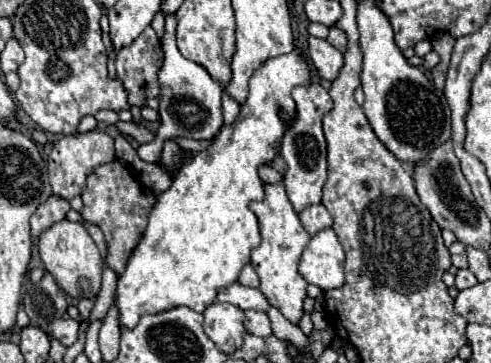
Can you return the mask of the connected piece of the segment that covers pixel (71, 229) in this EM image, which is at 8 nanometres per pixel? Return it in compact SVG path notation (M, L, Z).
M67 219L51 225L51 229L43 231L39 237L39 253L45 263L45 269L55 277L57 285L75 299L93 299L101 287L101 271L103 257L89 237L87 229L81 223L71 223Z

